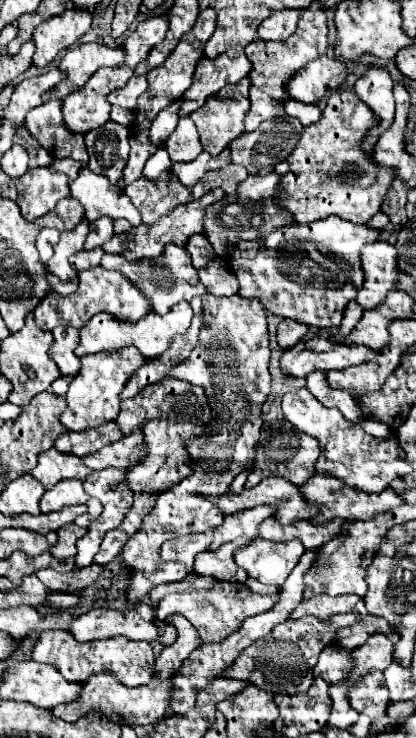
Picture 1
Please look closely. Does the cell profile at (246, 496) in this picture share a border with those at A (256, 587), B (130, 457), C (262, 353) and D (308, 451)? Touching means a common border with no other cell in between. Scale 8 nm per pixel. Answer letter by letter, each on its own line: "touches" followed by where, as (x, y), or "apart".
A: apart
B: apart
C: touches (215, 503)
D: touches (274, 476)

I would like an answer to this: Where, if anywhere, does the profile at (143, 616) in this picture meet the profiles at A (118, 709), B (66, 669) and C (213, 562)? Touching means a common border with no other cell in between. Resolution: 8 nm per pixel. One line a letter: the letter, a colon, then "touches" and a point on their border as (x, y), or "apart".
A: apart
B: touches (106, 638)
C: apart

